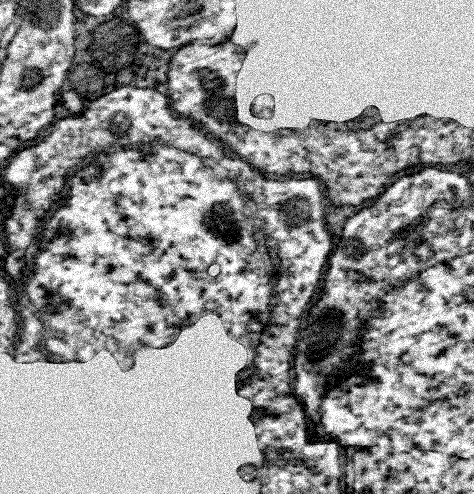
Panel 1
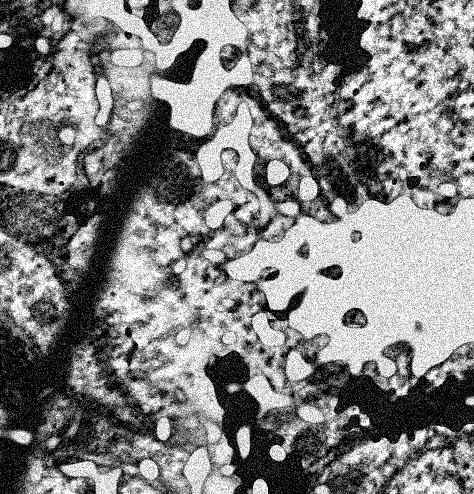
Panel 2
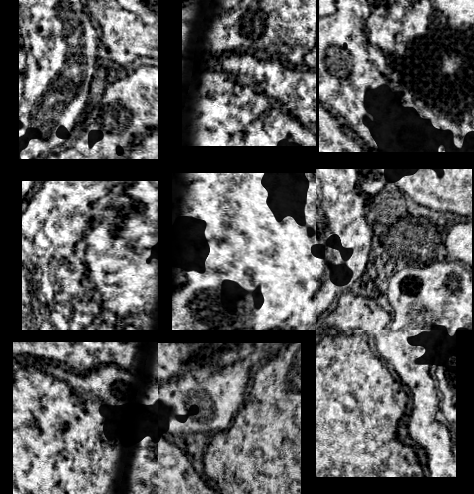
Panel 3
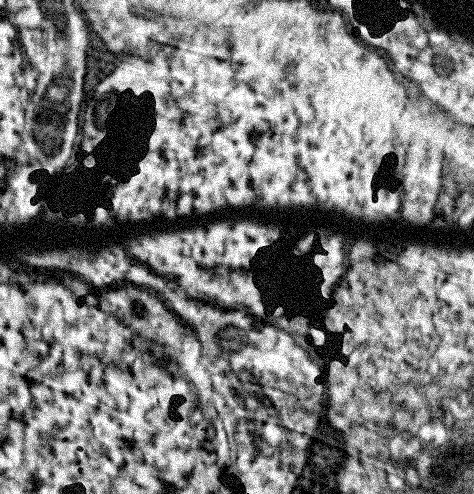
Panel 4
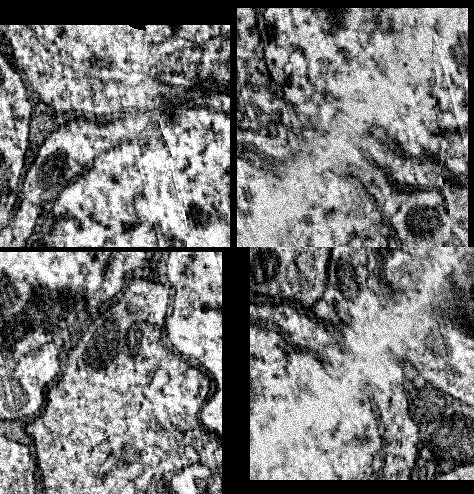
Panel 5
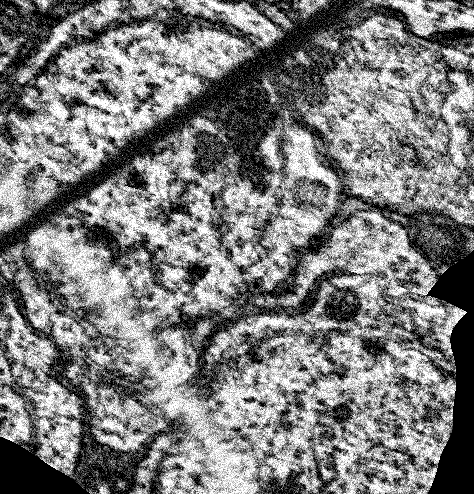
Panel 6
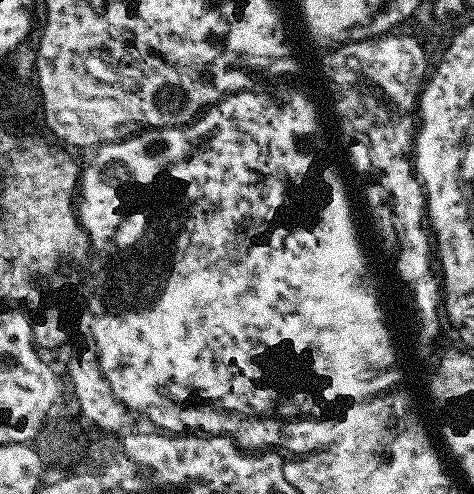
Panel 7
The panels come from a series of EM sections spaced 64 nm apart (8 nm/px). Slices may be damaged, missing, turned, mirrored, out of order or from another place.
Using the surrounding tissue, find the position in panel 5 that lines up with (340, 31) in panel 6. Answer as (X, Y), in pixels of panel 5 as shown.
(164, 352)

